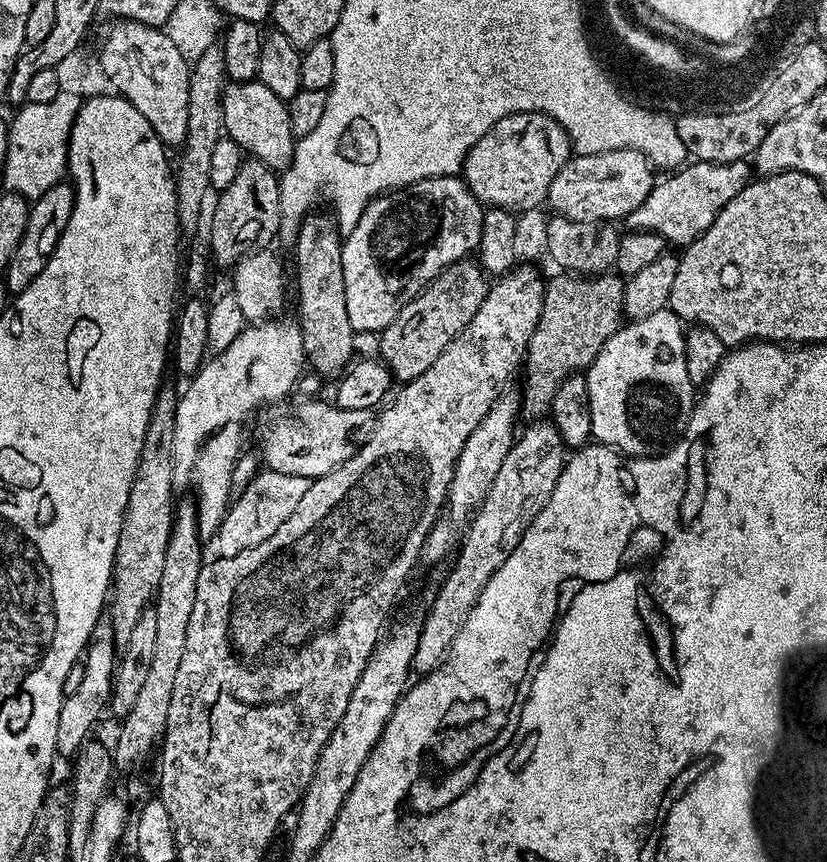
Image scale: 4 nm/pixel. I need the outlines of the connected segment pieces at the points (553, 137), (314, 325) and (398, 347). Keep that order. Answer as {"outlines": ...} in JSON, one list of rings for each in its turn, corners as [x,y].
{"outlines":[[[[541,112],[510,114],[498,122],[470,149],[464,160],[462,179],[481,205],[506,208],[519,214],[540,208],[548,199],[550,182],[573,155],[566,130]]],[[[312,214],[296,230],[296,312],[300,315],[298,327],[302,334],[305,361],[313,373],[321,377],[339,377],[353,363],[352,351],[356,348],[357,333],[350,326],[350,314],[346,314],[346,278],[342,278],[342,232],[331,219]]],[[[465,258],[446,266],[438,278],[434,278],[416,297],[379,333],[379,359],[397,381],[407,382],[418,378],[418,374],[430,370],[430,366],[454,342],[454,338],[478,314],[478,306],[486,298],[490,287],[489,277],[475,259]]]]}

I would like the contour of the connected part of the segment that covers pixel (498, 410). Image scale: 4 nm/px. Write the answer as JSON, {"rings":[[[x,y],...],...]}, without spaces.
{"rings":[[[509,386],[497,396],[494,406],[486,410],[482,422],[474,426],[474,434],[466,438],[466,446],[462,446],[462,454],[458,454],[458,462],[454,466],[454,474],[448,484],[448,498],[444,502],[440,517],[436,519],[436,525],[430,530],[424,543],[423,563],[436,564],[440,559],[453,555],[476,509],[486,498],[490,486],[494,486],[494,478],[518,435],[516,419],[521,419],[522,416],[522,396],[517,389],[515,392],[514,388]]]}

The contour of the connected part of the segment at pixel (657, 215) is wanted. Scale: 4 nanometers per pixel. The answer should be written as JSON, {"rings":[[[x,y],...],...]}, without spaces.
{"rings":[[[696,160],[685,163],[675,169],[665,180],[657,179],[652,185],[650,194],[626,218],[629,229],[642,232],[656,232],[669,245],[680,244],[687,246],[705,232],[718,218],[722,206],[730,202],[750,182],[748,176],[750,164],[748,160],[729,160],[727,162],[713,162],[710,160]]]}

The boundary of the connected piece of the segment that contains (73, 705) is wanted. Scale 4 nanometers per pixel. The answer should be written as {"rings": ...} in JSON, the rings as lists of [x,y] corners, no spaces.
{"rings":[[[101,618],[94,626],[92,637],[88,640],[88,647],[82,656],[85,677],[75,689],[74,694],[65,696],[58,710],[58,734],[56,735],[57,757],[75,757],[76,751],[93,735],[92,727],[100,720],[100,715],[109,707],[112,695],[112,681],[116,675],[118,663],[118,649],[112,621]]]}

